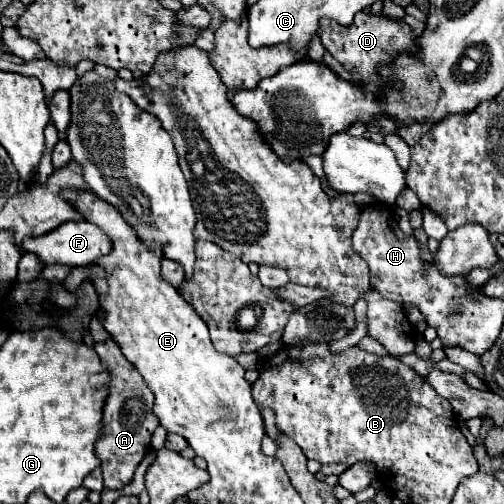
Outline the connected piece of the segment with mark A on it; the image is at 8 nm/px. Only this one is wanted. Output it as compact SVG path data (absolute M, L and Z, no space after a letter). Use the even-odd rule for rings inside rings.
M106 339L94 345L104 367L110 373L110 387L108 397L104 403L104 427L102 435L96 441L96 453L102 461L104 471L104 487L108 489L122 489L126 487L144 455L150 451L150 441L154 429L160 425L152 407L154 407L154 393L144 385L144 379L136 369L132 369L130 361L122 355L120 347L116 347L114 339Z

